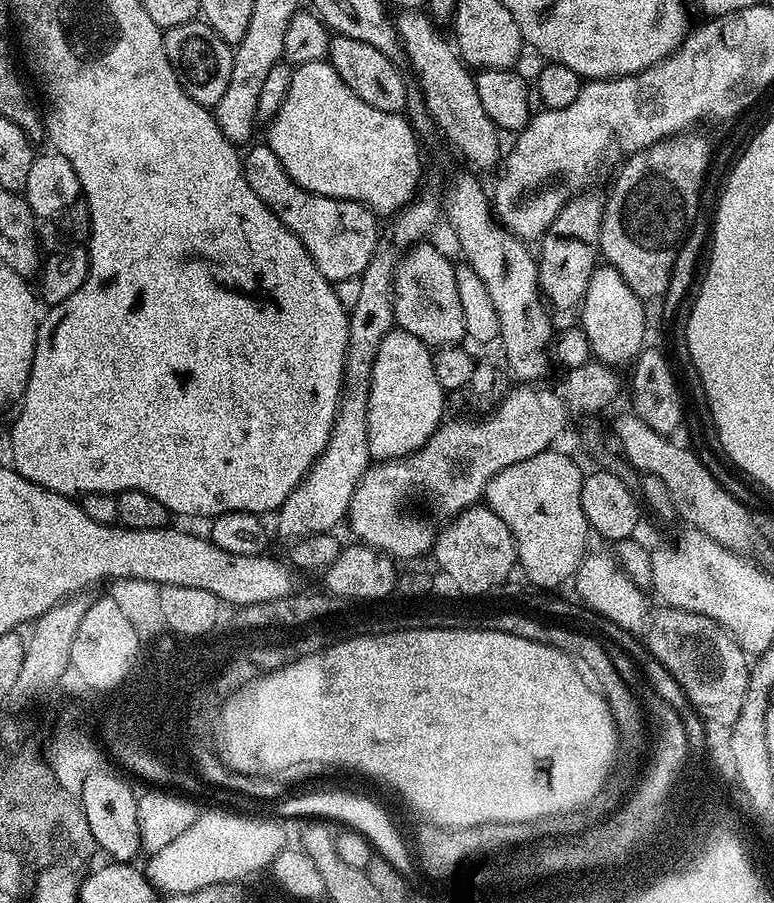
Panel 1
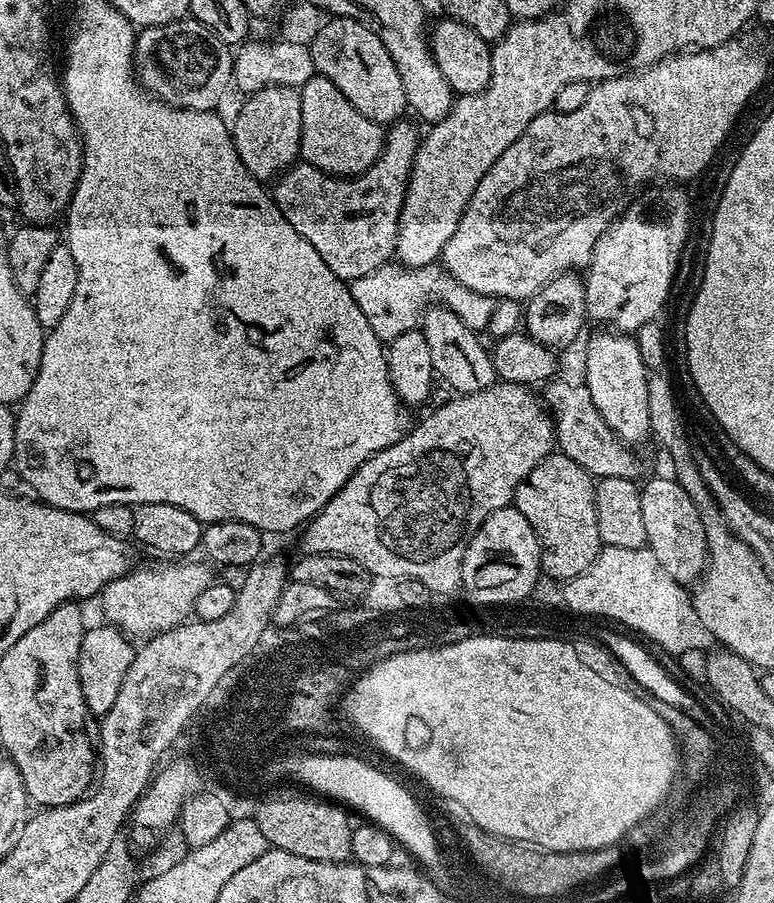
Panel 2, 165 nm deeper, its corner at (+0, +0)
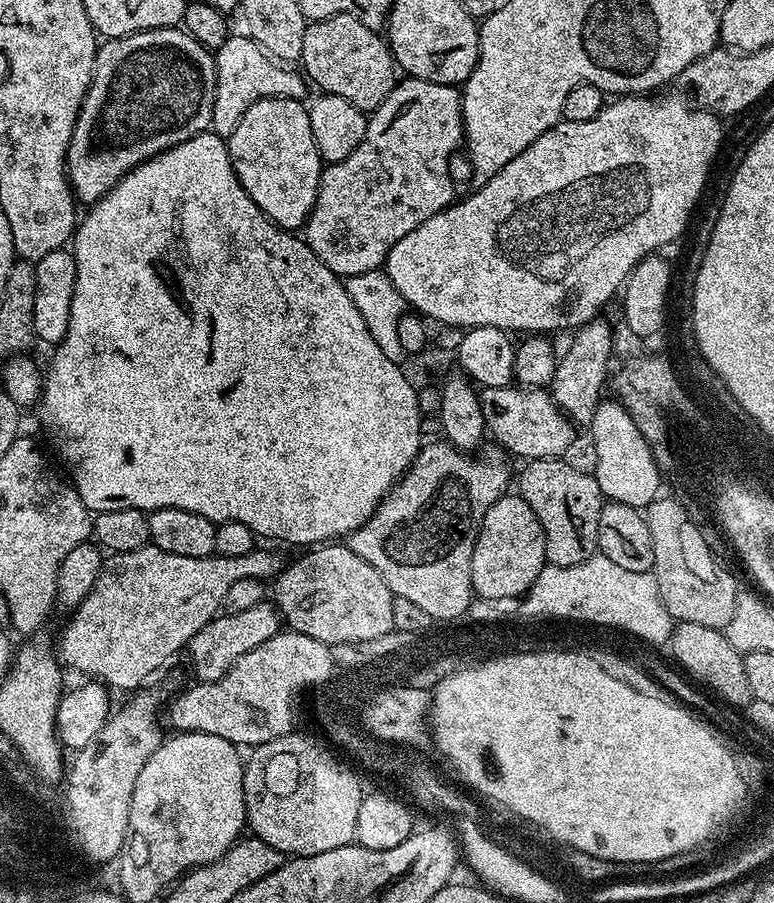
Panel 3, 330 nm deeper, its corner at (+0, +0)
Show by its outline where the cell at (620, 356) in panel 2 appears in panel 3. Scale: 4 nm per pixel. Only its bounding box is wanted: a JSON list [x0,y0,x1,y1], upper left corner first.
[590,398,662,510]

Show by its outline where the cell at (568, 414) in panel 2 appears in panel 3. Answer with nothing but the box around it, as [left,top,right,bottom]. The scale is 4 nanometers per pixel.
[480,386,577,461]

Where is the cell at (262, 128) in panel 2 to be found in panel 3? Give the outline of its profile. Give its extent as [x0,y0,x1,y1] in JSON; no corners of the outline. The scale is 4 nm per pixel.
[226,96,322,229]

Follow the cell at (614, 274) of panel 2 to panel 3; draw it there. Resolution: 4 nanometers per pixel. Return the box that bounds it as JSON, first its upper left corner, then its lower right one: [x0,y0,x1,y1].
[550,318,614,425]

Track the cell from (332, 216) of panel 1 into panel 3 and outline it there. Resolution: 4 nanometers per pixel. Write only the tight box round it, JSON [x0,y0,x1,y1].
[302,79,464,278]

